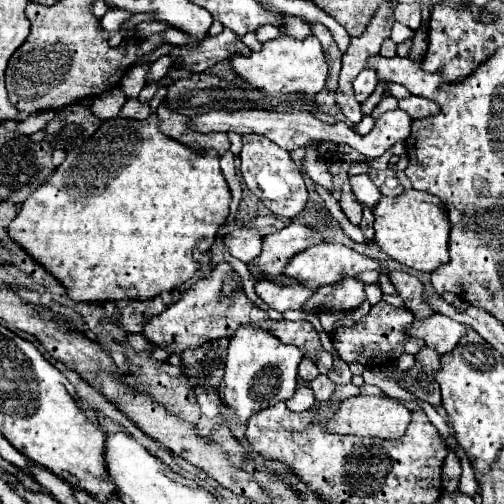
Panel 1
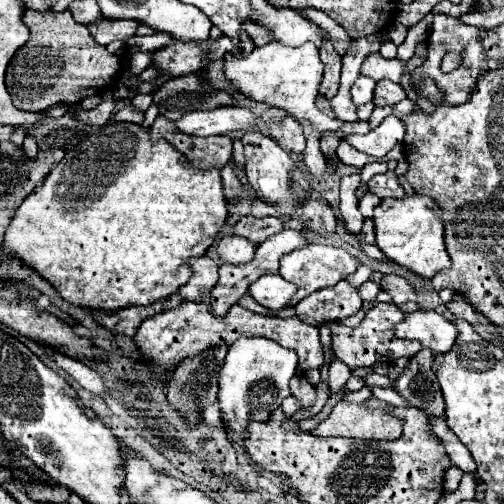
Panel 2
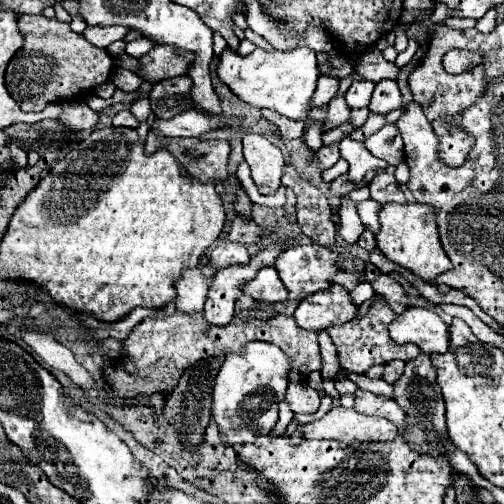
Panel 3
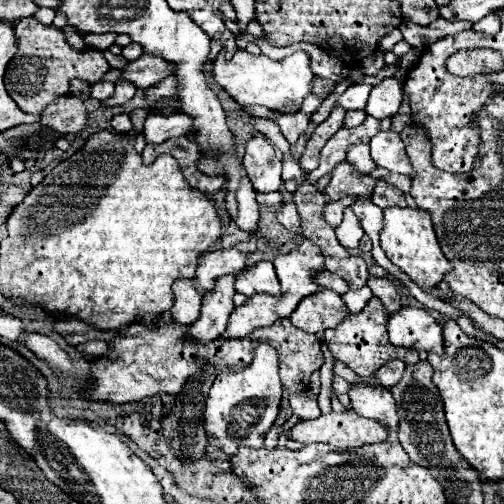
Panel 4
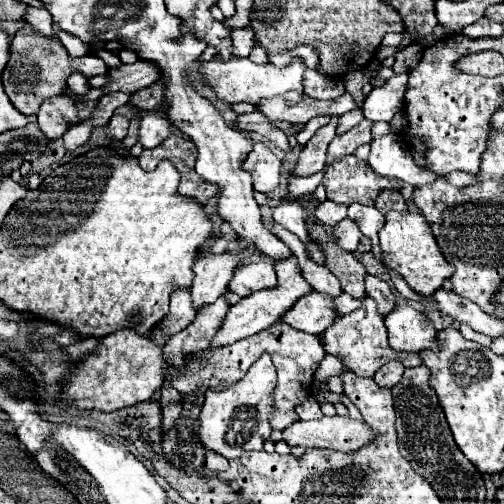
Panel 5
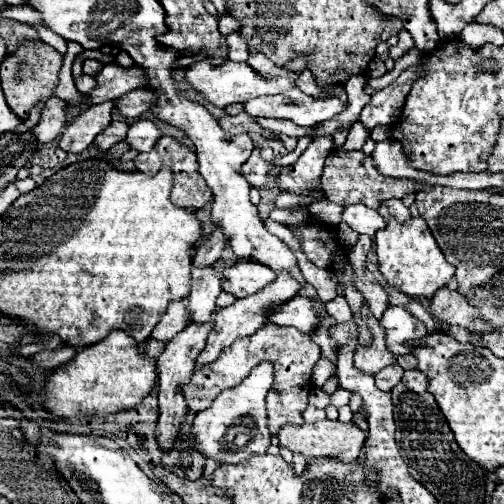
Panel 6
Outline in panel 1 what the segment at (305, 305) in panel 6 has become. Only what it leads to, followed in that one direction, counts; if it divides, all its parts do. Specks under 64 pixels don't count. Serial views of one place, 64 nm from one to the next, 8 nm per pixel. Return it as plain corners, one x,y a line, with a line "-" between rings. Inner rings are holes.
344,278
312,294
312,304
320,304
320,312
352,312
360,308
364,300
364,284
356,278

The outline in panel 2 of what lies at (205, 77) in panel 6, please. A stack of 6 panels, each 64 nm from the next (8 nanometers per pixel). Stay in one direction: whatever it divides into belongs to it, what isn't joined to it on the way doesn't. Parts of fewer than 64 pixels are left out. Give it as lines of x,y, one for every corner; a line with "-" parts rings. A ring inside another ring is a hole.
268,42
264,46
254,48
254,52
246,58
236,58
234,54
228,54
224,56
224,76
238,88
238,92
248,96
250,100
264,102
268,106
284,110
288,116
296,116
296,120
304,120
304,124
308,124
308,128
304,128
304,136
306,136
304,162
312,176
320,178
328,174
328,164
320,150
320,136
322,136
320,128
322,132
338,130
342,122
324,116
314,106
318,86
322,80
322,62
318,56
318,48
312,42
306,42
298,48
290,48
280,42

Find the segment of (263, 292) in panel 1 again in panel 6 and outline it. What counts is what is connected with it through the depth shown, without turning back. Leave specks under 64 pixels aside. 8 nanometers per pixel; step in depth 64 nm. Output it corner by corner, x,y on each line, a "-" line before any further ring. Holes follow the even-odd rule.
236,262
234,266
224,268
222,290
236,298
244,298
256,294
272,280
276,280
276,274
268,266
258,262

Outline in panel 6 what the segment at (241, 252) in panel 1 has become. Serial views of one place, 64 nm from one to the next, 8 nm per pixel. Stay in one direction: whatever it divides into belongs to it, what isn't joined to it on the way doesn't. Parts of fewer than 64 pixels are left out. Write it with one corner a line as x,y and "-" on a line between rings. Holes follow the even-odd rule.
224,262
224,266
206,266
206,268
192,268
192,292
188,296
188,324
200,324
204,320
210,320
210,314
216,308
216,296
222,292
222,268
230,266
230,262

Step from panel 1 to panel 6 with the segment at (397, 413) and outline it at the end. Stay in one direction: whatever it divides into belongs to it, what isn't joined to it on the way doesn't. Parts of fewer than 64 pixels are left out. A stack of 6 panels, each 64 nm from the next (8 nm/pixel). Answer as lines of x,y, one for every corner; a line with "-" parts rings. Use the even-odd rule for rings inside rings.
322,420
322,422
314,422
314,424
288,424
282,426
280,432
276,434
280,446
292,450
292,452
300,452
306,458
306,464
310,464
314,458
336,458
342,462
354,462
358,458
358,452
364,444
364,430
360,430
354,424
342,424
340,420
332,422
332,420

